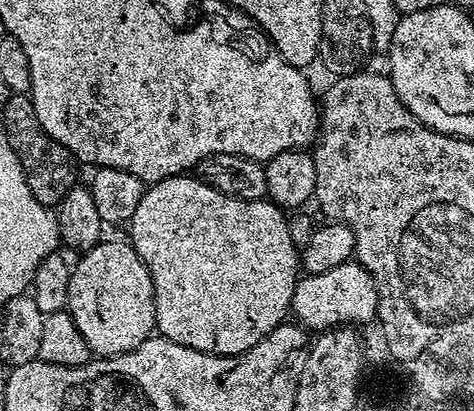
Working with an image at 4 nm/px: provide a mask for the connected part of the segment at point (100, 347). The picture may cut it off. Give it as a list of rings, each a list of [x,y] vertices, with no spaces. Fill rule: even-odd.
[[[102,239],[100,243],[86,251],[78,264],[72,265],[73,273],[69,283],[69,302],[67,311],[73,317],[75,326],[79,326],[79,334],[83,334],[83,342],[87,342],[90,353],[94,357],[118,356],[135,350],[150,336],[154,335],[157,319],[155,318],[155,290],[151,282],[151,274],[133,249],[128,239]]]

